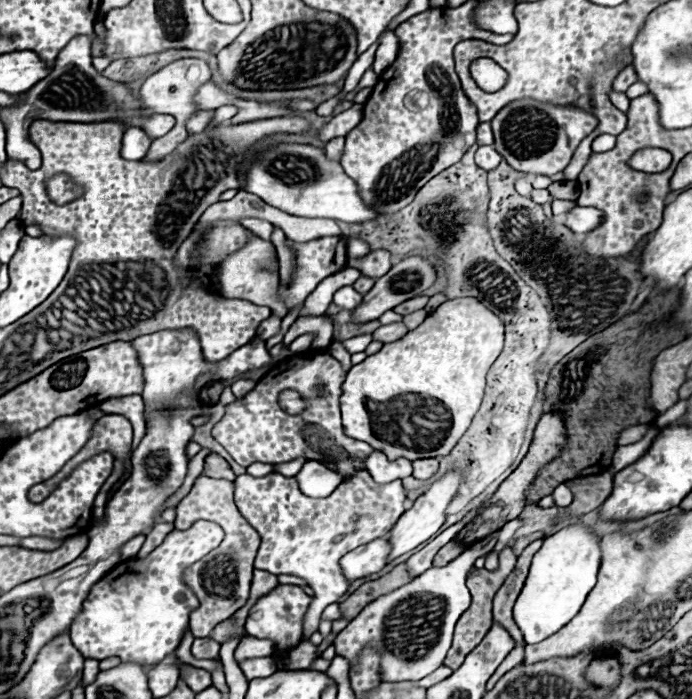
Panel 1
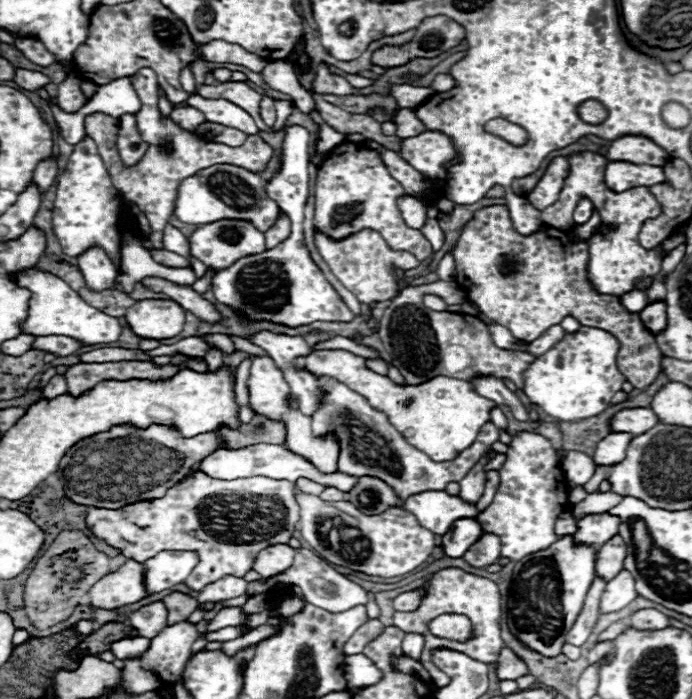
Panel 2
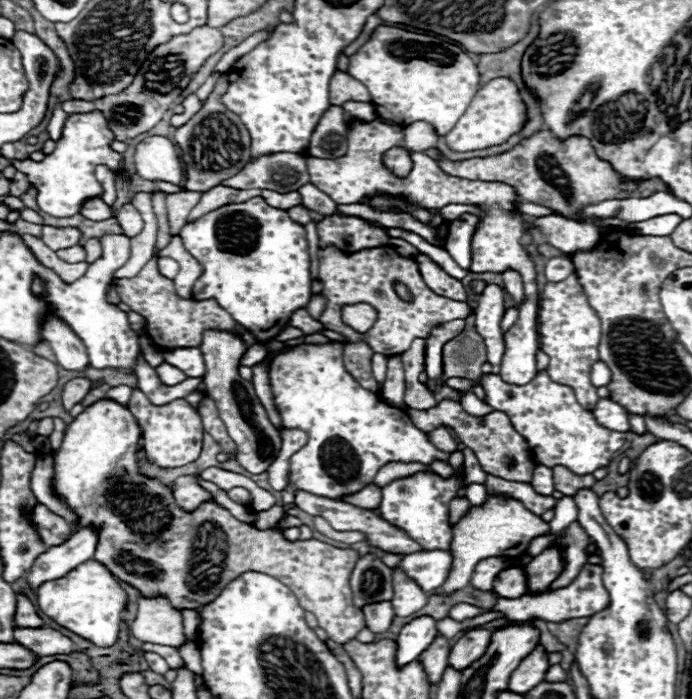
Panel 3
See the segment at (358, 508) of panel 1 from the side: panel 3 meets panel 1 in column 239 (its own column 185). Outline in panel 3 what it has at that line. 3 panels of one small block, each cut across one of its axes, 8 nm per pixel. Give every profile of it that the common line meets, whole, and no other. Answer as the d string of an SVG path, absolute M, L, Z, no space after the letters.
M180 476L180 478L176 478L174 486L176 486L176 492L174 492L176 502L184 510L194 510L194 508L200 506L200 502L212 498L206 490L202 490L198 486L198 482L194 480L194 476Z

